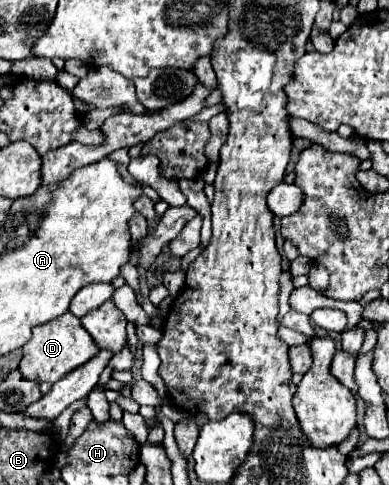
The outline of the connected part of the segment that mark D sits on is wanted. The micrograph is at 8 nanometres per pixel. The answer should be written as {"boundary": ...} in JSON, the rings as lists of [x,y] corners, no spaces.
{"boundary":[[[66,312],[58,320],[36,326],[32,330],[32,338],[26,342],[26,346],[22,346],[22,360],[18,370],[26,380],[54,384],[62,380],[66,374],[70,374],[72,370],[86,364],[96,354],[98,354],[98,348],[90,338],[90,334],[86,334],[84,326],[72,312]]]}

